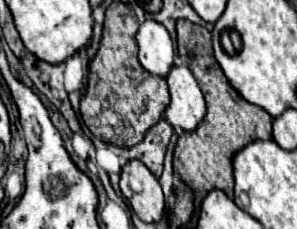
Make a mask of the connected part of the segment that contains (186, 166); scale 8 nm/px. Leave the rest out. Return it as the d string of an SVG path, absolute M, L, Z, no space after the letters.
M178 20L176 22L176 32L178 32L178 54L184 64L192 70L194 78L198 80L198 86L206 98L206 116L198 124L196 130L180 134L176 148L174 148L174 174L186 182L192 192L196 204L204 200L204 196L220 188L232 198L232 156L244 148L248 142L254 140L270 140L272 138L272 116L246 102L226 80L222 68L218 66L216 58L212 60L212 42L210 42L210 32L204 26L198 26L190 20Z

